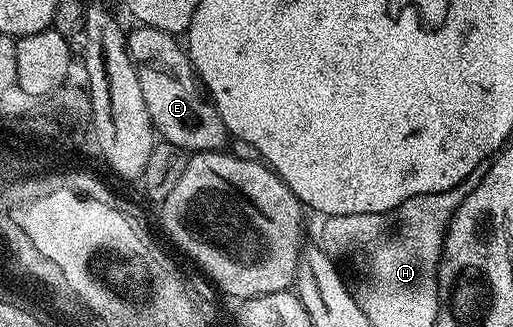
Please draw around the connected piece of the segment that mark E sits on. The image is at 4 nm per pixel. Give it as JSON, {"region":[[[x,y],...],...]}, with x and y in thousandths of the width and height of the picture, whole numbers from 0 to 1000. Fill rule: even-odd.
{"region":[[[259,76],[259,92],[251,89],[246,104],[246,138],[250,165],[265,199],[269,220],[269,257],[277,266],[277,306],[285,306],[285,330],[296,358],[296,382],[310,419],[322,434],[339,440],[347,453],[368,465],[388,465],[394,459],[437,459],[446,443],[448,413],[437,385],[433,355],[421,336],[421,324],[405,297],[404,275],[398,272],[388,239],[382,235],[382,211],[374,205],[374,190],[366,177],[365,150],[351,141],[341,113],[324,98],[316,98],[298,80]]]}

